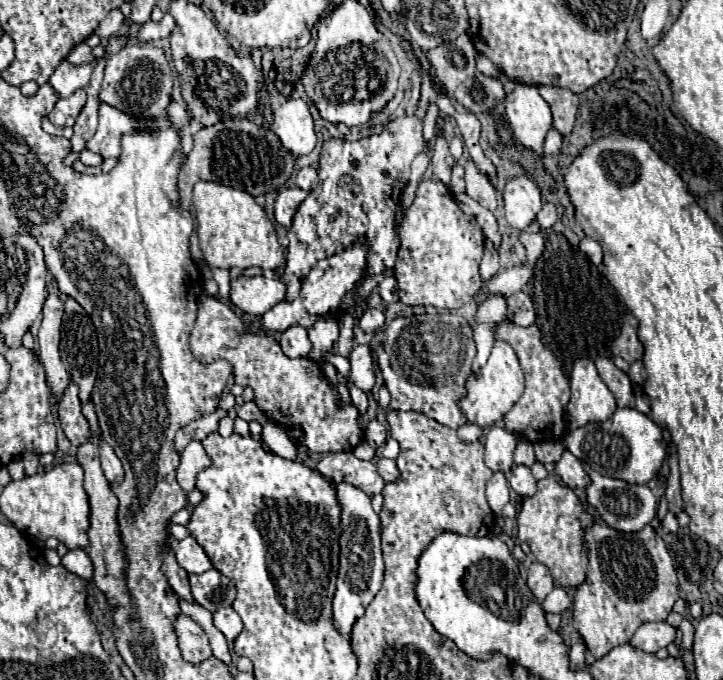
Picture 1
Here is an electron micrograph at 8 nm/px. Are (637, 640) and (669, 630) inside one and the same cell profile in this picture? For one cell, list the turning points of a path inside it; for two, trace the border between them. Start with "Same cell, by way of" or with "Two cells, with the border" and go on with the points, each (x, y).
Same cell, by way of (653, 634)

